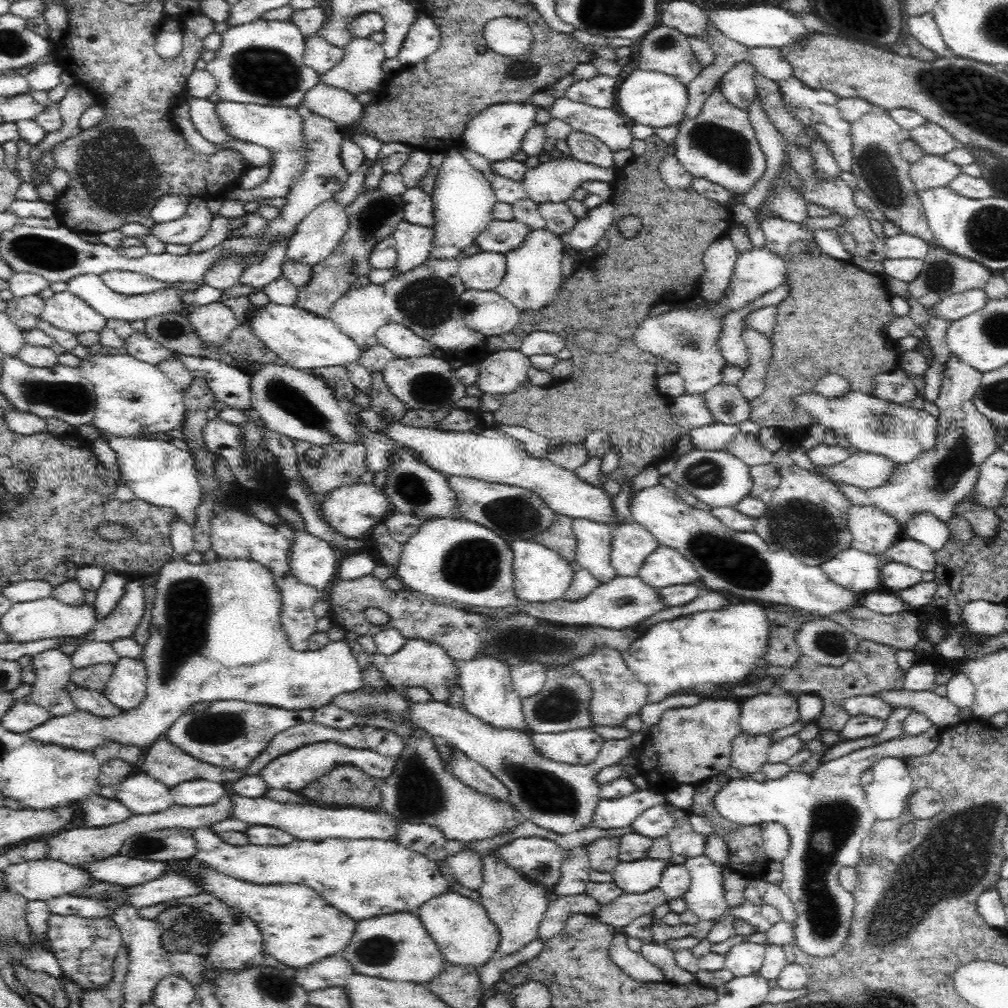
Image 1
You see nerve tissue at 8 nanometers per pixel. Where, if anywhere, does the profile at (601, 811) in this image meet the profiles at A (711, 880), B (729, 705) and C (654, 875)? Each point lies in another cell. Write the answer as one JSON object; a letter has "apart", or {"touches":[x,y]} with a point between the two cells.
{"A":"apart","B":{"touches":[656,791]},"C":"apart"}

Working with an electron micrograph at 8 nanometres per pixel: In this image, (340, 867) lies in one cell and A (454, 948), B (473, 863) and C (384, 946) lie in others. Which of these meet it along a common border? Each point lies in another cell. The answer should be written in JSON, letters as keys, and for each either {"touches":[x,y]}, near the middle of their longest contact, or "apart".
{"A":{"touches":[430,898]},"B":{"touches":[442,875]},"C":{"touches":[385,914]}}

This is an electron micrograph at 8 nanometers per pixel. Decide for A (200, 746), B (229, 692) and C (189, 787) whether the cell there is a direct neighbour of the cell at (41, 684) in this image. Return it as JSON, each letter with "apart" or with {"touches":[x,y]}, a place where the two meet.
{"A":"apart","B":{"touches":[64,714]},"C":"apart"}

